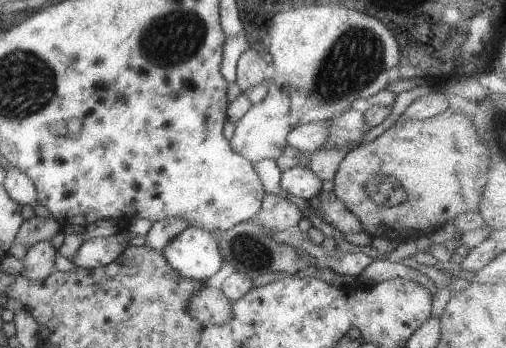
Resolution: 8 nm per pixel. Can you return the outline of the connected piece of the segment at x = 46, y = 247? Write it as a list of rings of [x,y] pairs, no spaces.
[[[50,239],[36,241],[34,245],[30,245],[30,249],[27,249],[26,255],[23,257],[24,271],[21,276],[30,281],[46,279],[48,275],[56,271],[57,256],[57,249],[54,248]]]

